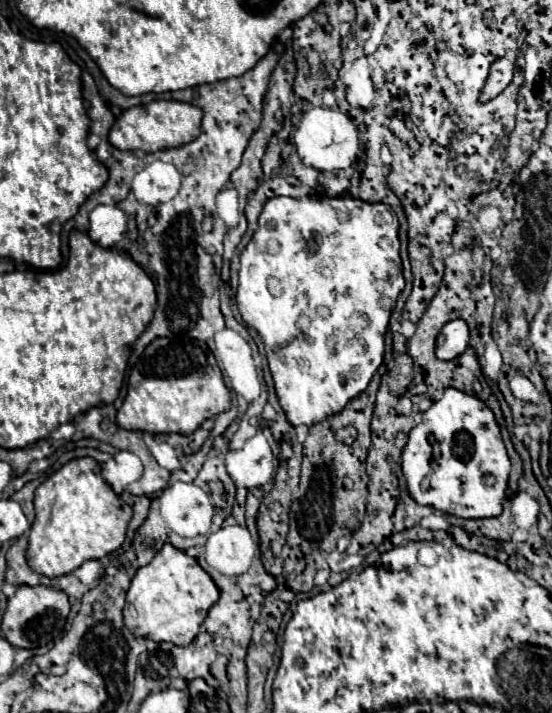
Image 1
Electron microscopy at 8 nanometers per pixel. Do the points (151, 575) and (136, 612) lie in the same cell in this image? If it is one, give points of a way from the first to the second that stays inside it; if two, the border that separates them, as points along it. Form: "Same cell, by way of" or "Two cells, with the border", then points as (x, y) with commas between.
Same cell, by way of (148, 595)

